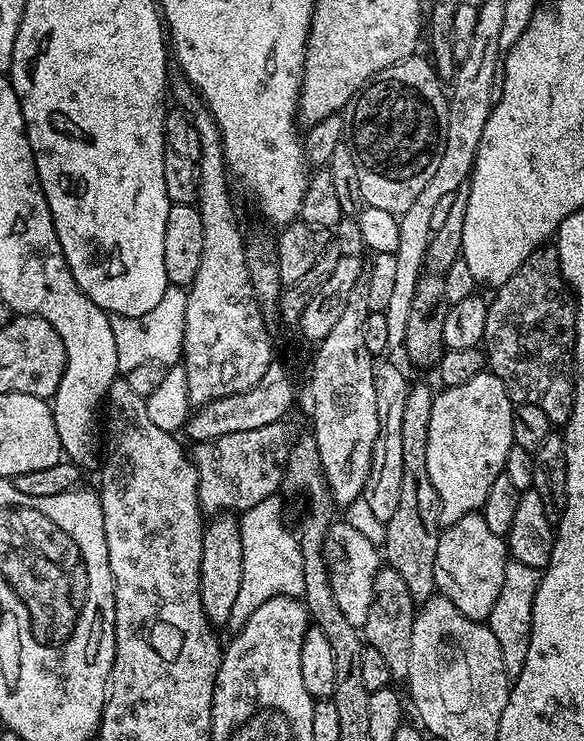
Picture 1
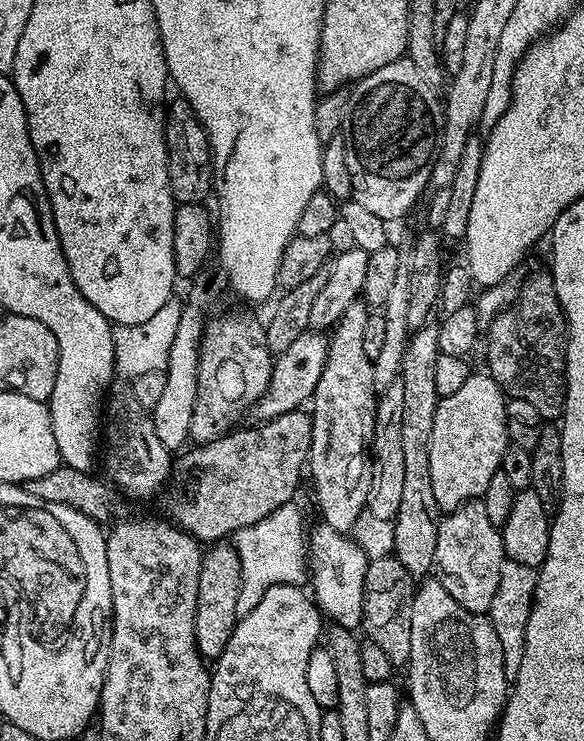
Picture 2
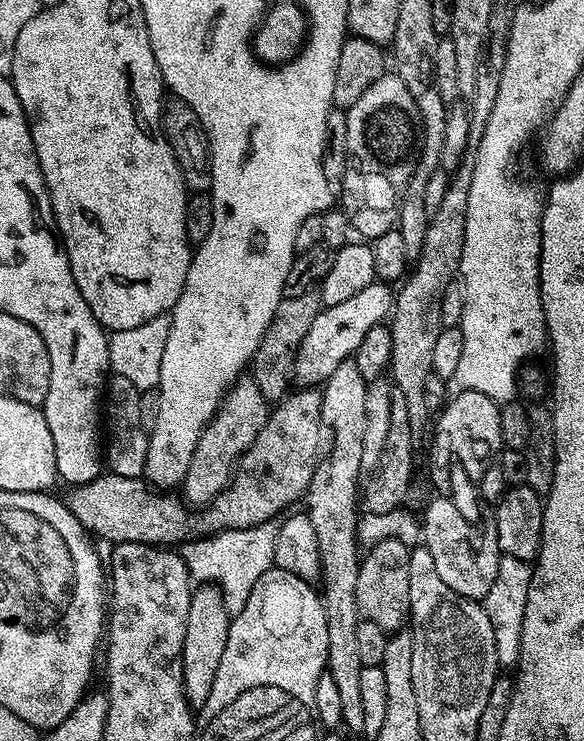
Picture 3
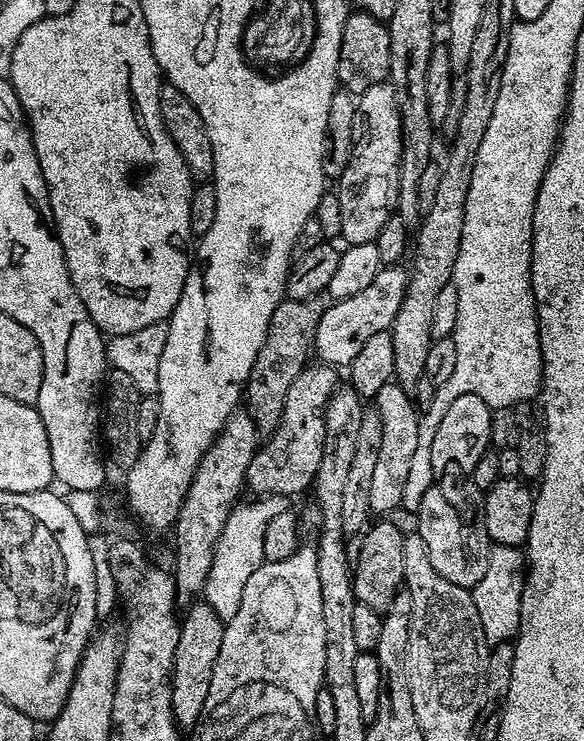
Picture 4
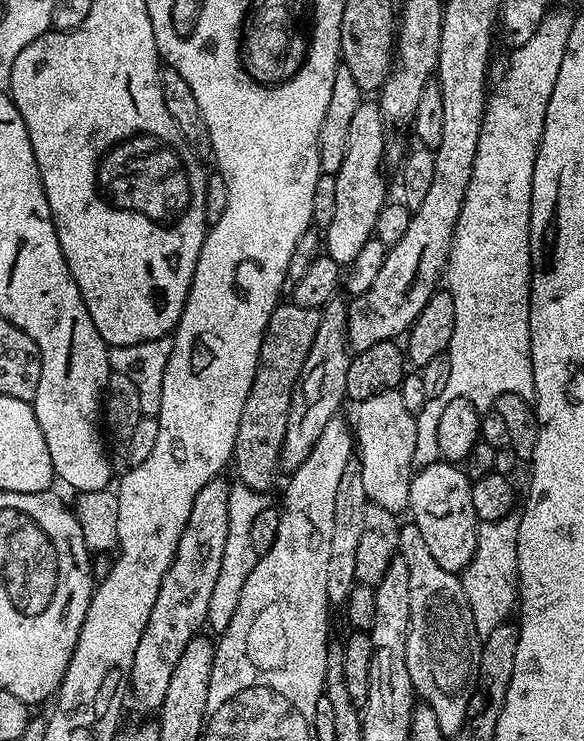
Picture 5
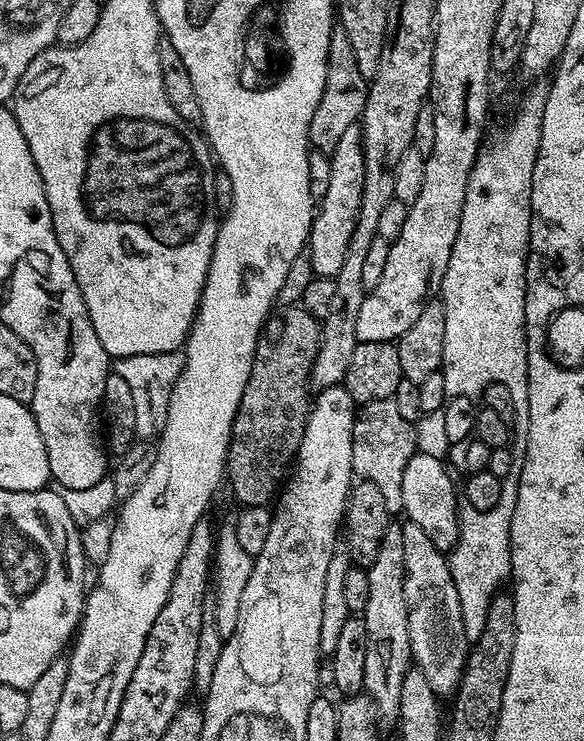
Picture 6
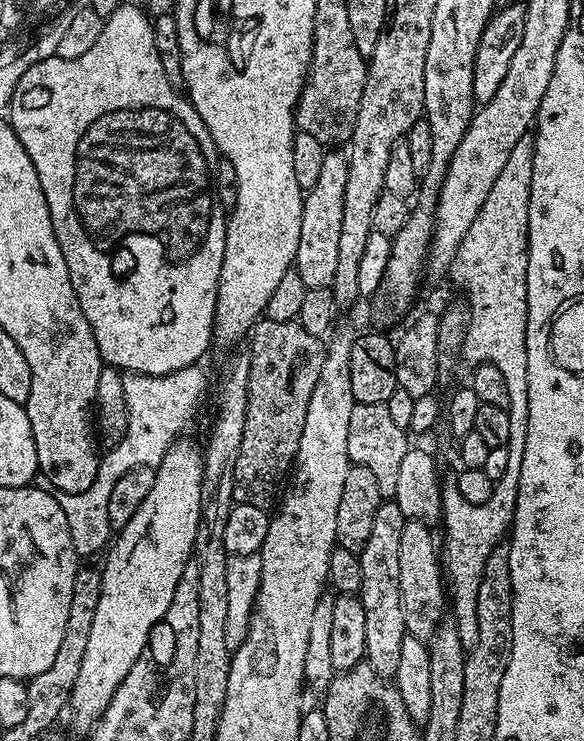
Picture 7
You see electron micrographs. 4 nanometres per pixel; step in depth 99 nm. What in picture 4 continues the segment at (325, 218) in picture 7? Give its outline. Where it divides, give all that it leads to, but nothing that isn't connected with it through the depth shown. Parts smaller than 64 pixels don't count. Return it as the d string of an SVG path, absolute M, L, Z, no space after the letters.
M391 83L370 86L370 90L366 90L356 100L350 158L335 189L338 206L342 206L340 236L345 245L375 241L376 235L397 211L400 203L400 159L403 145L400 107Z

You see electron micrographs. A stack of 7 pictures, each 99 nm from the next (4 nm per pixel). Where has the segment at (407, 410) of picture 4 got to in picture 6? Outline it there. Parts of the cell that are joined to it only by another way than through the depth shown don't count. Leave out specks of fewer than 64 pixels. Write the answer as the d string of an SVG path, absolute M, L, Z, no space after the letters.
M395 399L379 400L363 405L357 411L352 431L352 470L360 480L374 482L386 502L389 514L403 513L402 474L406 471L406 462L416 455L416 432L413 421L398 414Z

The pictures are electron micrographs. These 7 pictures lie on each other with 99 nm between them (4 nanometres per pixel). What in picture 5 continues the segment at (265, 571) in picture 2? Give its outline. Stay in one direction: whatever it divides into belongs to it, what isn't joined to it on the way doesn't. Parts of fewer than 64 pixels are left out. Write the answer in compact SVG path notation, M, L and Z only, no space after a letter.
M240 484L238 502L230 506L230 530L226 534L226 547L222 553L222 570L218 570L218 583L210 597L210 610L206 621L207 627L213 633L219 634L230 626L230 618L234 618L234 610L238 610L238 598L242 598L242 586L246 586L246 578L250 578L250 570L254 570L257 562L254 542L250 542L250 526L254 526L254 518L262 514L262 510L270 507L269 493Z

